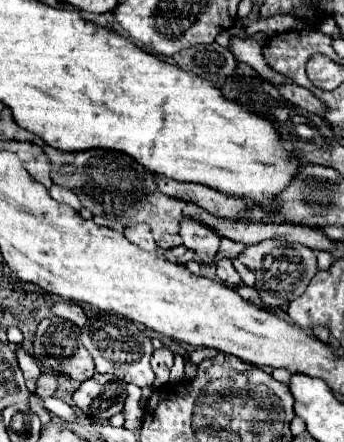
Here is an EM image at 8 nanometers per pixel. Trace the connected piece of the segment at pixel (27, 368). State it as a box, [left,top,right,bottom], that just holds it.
[17,349,41,393]

